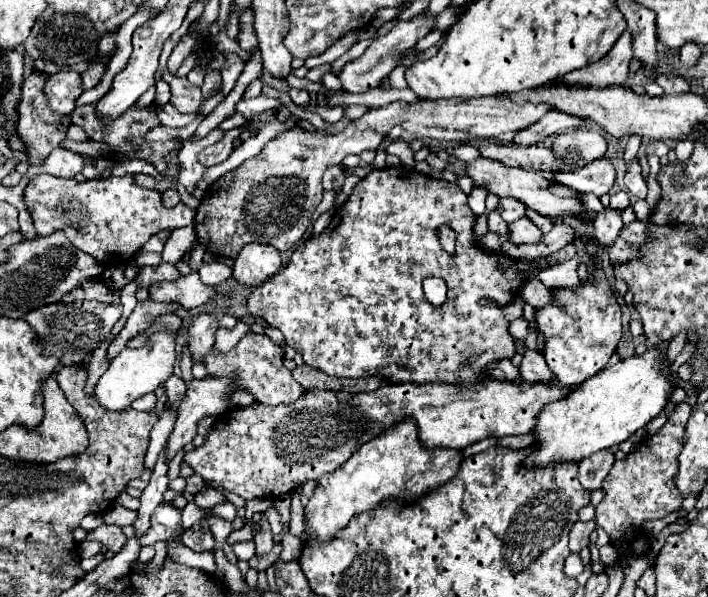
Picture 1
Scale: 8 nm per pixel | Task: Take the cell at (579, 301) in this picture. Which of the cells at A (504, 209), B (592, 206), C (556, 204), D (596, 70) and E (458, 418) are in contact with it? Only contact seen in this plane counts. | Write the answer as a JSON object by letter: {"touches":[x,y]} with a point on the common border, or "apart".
{"A":"apart","B":"apart","C":"apart","D":"apart","E":{"touches":[563,384]}}

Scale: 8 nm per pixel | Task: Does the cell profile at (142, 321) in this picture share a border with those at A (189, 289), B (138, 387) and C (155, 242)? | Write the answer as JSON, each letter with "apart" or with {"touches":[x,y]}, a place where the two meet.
{"A":{"touches":[164,301]},"B":{"touches":[118,353]},"C":"apart"}

